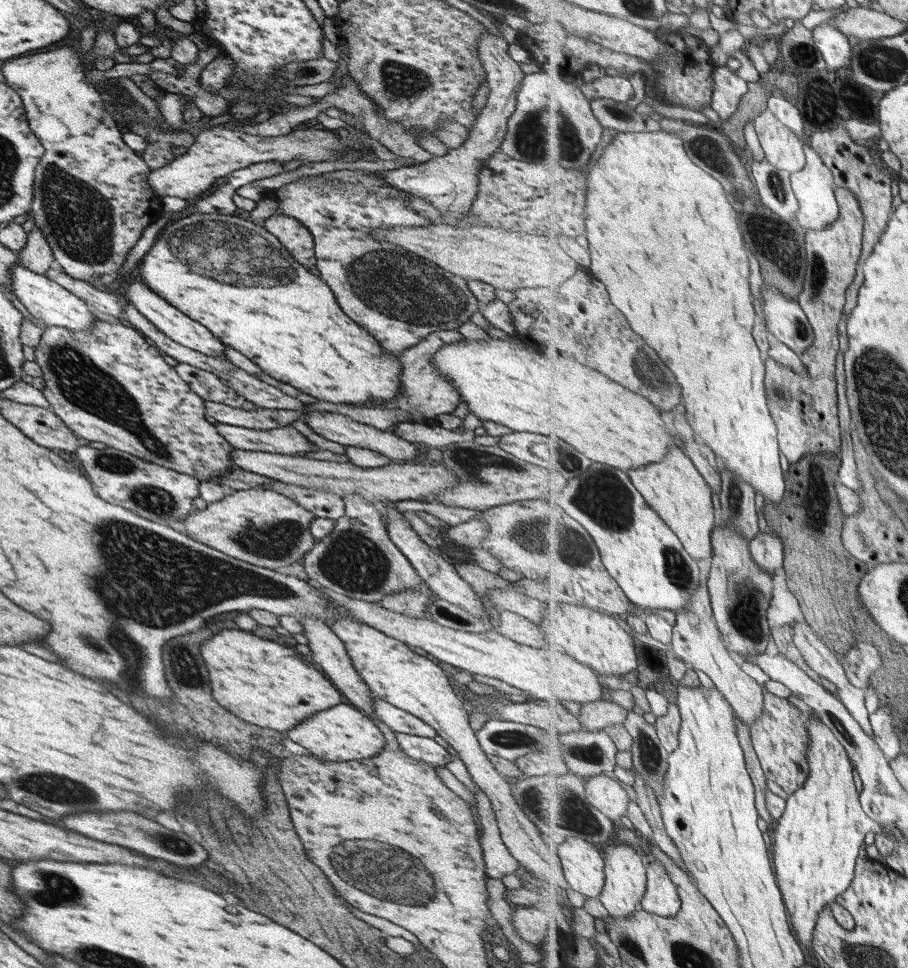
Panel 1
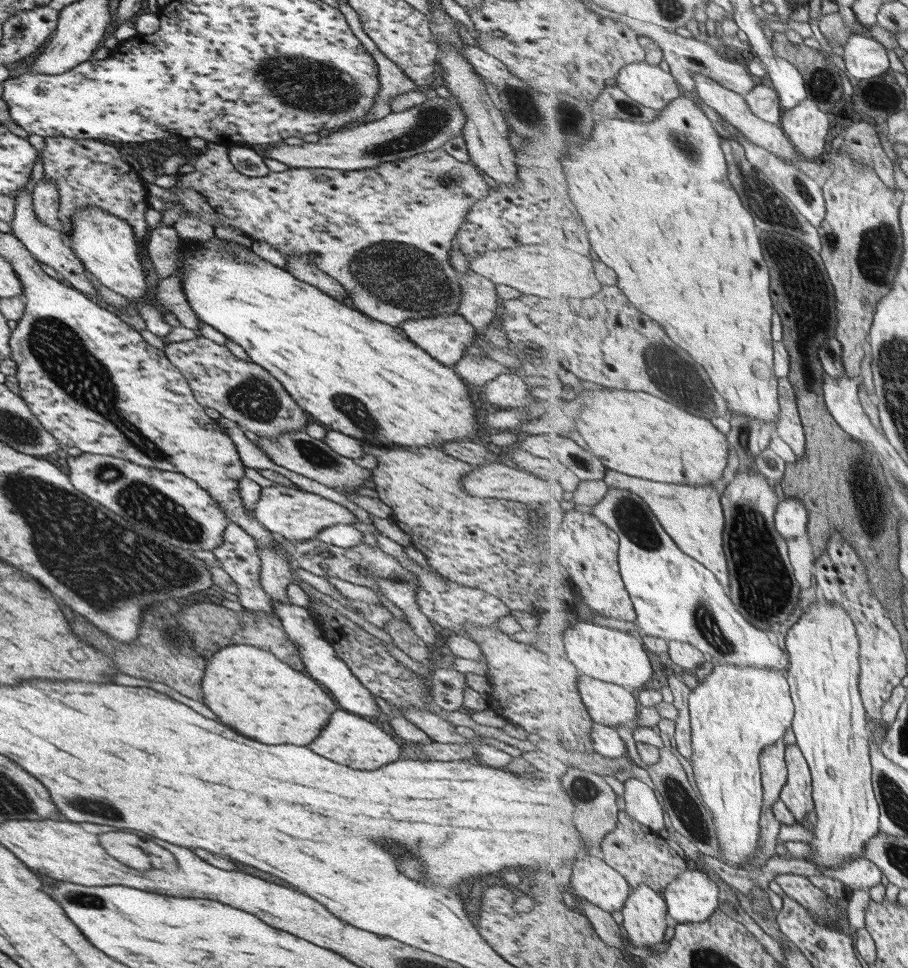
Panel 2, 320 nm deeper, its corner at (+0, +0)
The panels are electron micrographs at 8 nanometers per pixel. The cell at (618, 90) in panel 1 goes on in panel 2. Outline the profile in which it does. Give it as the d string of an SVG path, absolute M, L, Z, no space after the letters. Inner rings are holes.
M645 61L628 64L620 70L616 79L618 88L621 88L627 96L637 103L658 111L662 111L671 102L683 97L682 86L674 74L665 72L657 64L649 64Z

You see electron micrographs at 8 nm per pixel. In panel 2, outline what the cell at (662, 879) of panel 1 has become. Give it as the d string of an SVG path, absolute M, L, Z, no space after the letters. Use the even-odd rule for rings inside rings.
M691 866L663 892L668 914L677 923L705 923L720 908L721 887L706 870Z

